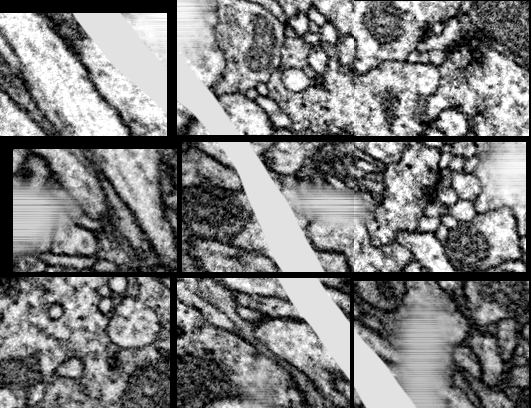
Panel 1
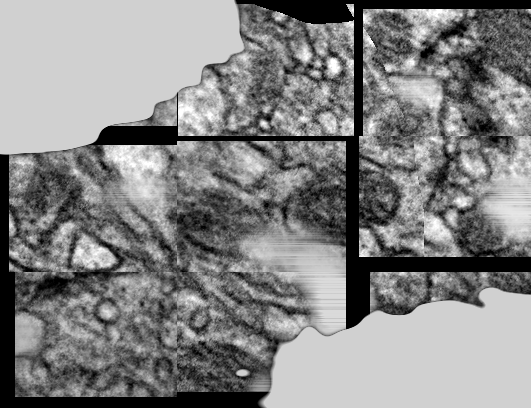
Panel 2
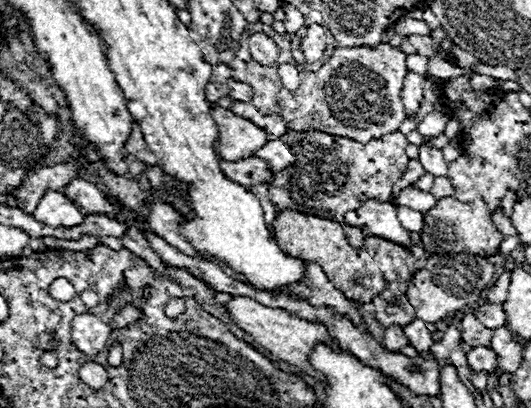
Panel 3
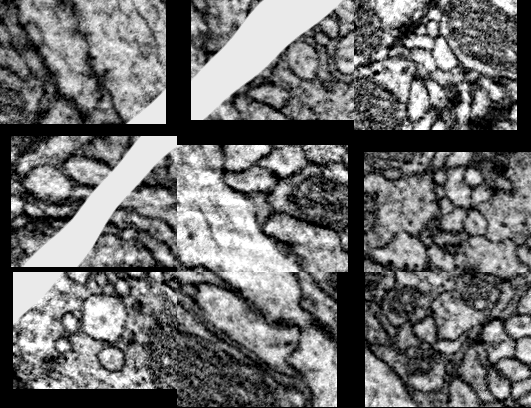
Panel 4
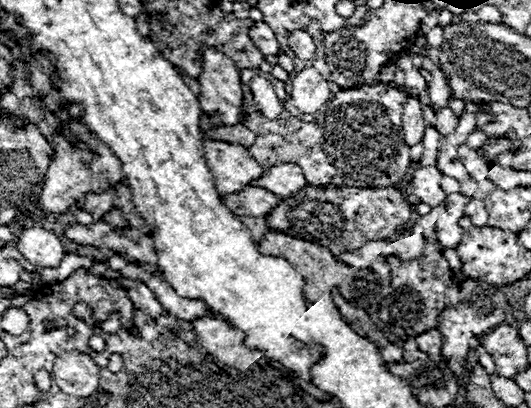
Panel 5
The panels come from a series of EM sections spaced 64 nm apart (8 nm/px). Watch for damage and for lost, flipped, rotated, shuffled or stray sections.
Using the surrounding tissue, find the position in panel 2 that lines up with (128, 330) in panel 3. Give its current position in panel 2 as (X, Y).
(176, 349)

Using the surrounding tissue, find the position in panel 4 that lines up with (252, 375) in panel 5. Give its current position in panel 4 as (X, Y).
(224, 364)

